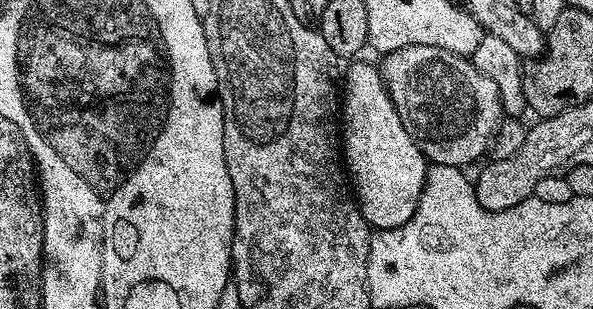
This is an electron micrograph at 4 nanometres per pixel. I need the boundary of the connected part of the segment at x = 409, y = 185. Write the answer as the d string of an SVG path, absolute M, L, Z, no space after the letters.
M352 62L351 68L346 68L345 74L341 79L341 155L345 160L345 171L349 176L350 182L353 184L353 195L359 204L359 211L363 215L363 220L367 222L368 227L372 229L378 229L381 231L388 231L394 227L400 227L405 225L413 217L413 213L417 209L417 205L421 201L421 193L423 192L423 186L427 180L427 173L429 170L429 160L423 155L423 150L419 148L415 138L409 134L405 129L405 125L401 121L401 117L397 113L397 109L393 105L391 100L391 94L387 92L387 86L383 80L382 70L378 66L375 67L371 63L355 63Z

